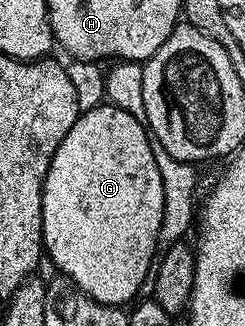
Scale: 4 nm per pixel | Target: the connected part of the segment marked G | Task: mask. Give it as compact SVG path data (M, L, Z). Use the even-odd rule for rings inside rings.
M104 101L95 108L84 110L80 114L79 120L73 125L73 129L69 129L69 133L65 133L65 141L61 141L49 167L46 181L43 183L43 249L46 258L48 260L51 258L52 265L59 270L56 272L60 276L70 279L83 294L97 300L98 303L107 303L111 307L123 307L138 296L141 285L148 282L153 271L153 264L157 259L162 211L165 209L165 191L162 189L161 173L157 161L154 160L151 148L152 140L144 120L131 116L125 109L116 107L113 102Z

